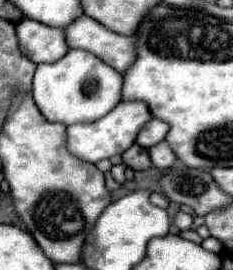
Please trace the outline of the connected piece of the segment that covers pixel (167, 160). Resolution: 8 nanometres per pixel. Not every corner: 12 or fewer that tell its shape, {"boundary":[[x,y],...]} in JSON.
{"boundary":[[166,142],[148,150],[156,168],[170,168],[176,162]]}

